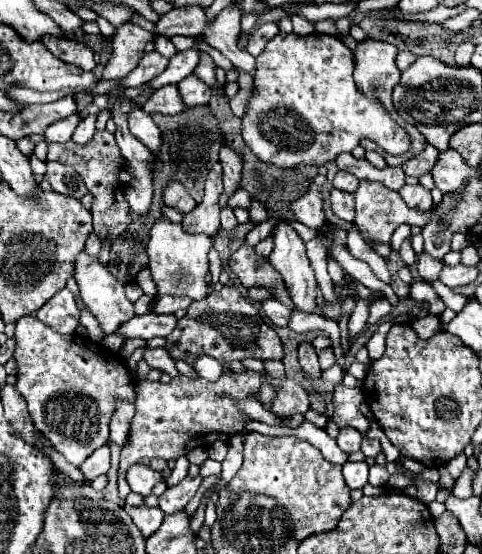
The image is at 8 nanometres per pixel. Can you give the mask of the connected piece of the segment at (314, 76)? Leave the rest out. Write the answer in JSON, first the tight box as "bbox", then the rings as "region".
{"bbox":[242,32,410,168],"region":[[[280,32],[256,58],[254,86],[256,94],[248,102],[248,110],[242,118],[242,136],[248,148],[262,160],[280,168],[294,168],[300,164],[323,166],[334,161],[342,152],[352,152],[362,138],[370,138],[382,150],[392,156],[402,156],[410,150],[410,136],[400,128],[392,116],[382,108],[380,100],[366,96],[354,82],[354,54],[336,36],[328,34],[284,34]]]}

